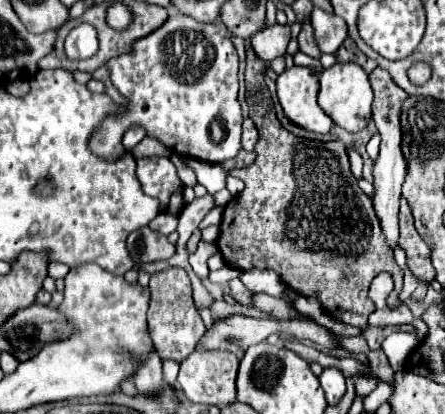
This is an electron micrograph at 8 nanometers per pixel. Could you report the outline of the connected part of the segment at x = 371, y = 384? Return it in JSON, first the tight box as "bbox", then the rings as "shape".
{"bbox":[355,376,377,398],"shape":[[[359,376],[355,378],[355,388],[357,396],[365,398],[377,386],[377,378]]]}

